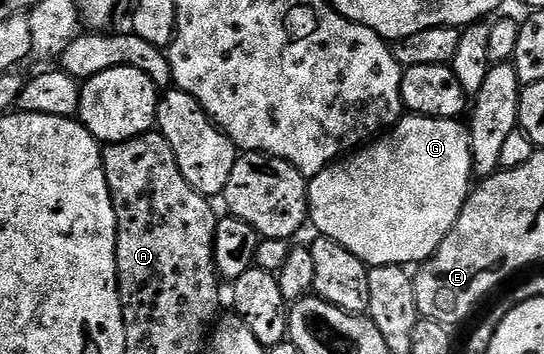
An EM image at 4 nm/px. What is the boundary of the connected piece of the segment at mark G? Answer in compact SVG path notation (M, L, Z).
M404 114L394 127L380 134L374 141L360 146L350 158L340 158L321 173L310 176L307 205L310 222L315 222L319 230L316 232L349 249L349 253L366 263L368 268L426 263L441 245L441 241L445 241L449 229L453 229L463 202L473 190L468 128L461 124L459 119L434 119L428 115Z

